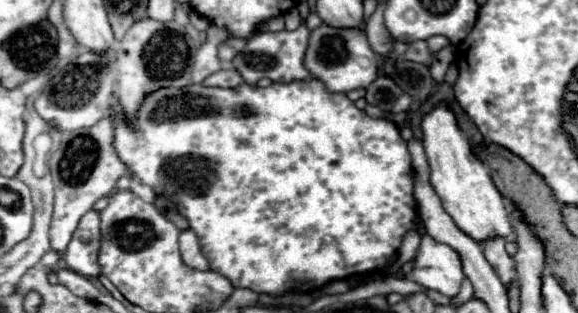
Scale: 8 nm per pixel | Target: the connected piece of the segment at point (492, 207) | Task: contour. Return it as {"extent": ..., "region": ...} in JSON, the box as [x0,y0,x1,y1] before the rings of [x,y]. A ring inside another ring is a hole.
{"extent":[421,105,513,243],"region":[[[439,105],[423,117],[421,129],[427,161],[431,167],[431,185],[455,225],[463,233],[471,235],[471,239],[475,239],[477,243],[495,237],[509,237],[513,233],[511,205],[495,189],[489,173],[485,171],[485,165],[471,153],[469,141],[465,141],[459,133],[455,115],[445,105]]]}

